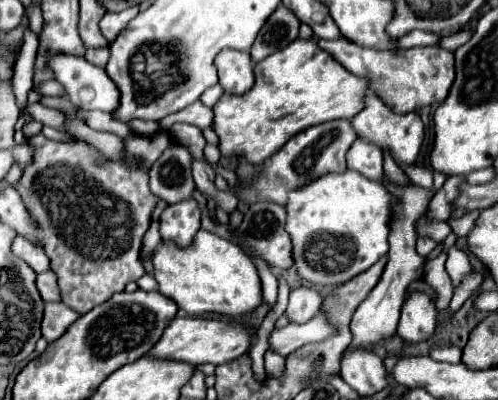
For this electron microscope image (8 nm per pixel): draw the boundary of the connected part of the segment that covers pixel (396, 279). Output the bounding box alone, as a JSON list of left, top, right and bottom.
[351,177,429,349]

